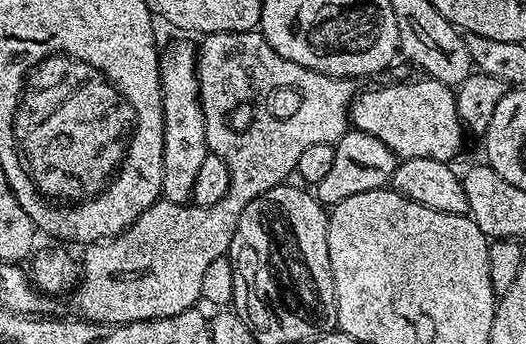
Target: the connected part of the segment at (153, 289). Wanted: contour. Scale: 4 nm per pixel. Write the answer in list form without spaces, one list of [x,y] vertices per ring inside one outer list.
[[[257,30],[207,34],[200,39],[200,42],[199,53],[197,55],[197,79],[199,80],[199,88],[201,89],[201,107],[203,108],[203,120],[205,121],[205,141],[209,143],[210,154],[219,156],[223,160],[223,164],[227,164],[227,168],[231,172],[231,184],[227,188],[227,196],[223,196],[223,200],[219,200],[219,204],[211,204],[210,206],[185,205],[179,202],[159,200],[151,208],[147,208],[147,212],[140,214],[117,237],[106,238],[103,242],[94,242],[86,245],[84,247],[85,255],[80,255],[79,258],[80,278],[76,283],[75,289],[72,291],[72,294],[74,293],[73,306],[81,313],[78,315],[86,322],[102,322],[104,326],[122,326],[123,324],[131,324],[132,322],[150,322],[152,318],[170,318],[184,310],[194,309],[201,297],[203,275],[207,267],[214,260],[219,260],[228,255],[231,236],[235,236],[235,224],[239,220],[243,208],[247,204],[251,204],[251,200],[255,200],[255,196],[263,196],[263,192],[282,185],[288,179],[285,177],[288,174],[292,175],[296,171],[299,164],[299,156],[303,156],[305,149],[311,148],[314,144],[327,144],[328,142],[336,144],[345,135],[345,131],[350,129],[349,107],[359,93],[358,83],[354,79],[333,78],[329,74],[320,74],[314,70],[303,68],[303,64],[295,64],[291,60],[283,60],[283,56],[279,56],[275,52],[275,48],[271,48],[271,44],[267,44],[267,40]]]

